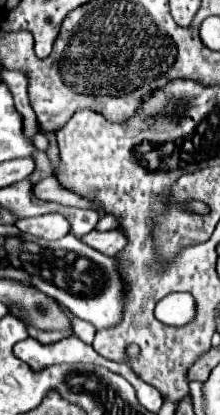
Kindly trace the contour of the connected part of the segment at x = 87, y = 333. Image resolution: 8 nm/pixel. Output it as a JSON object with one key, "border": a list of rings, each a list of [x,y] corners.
{"border":[[[63,307],[63,311],[71,317],[71,325],[73,325],[73,333],[81,339],[81,341],[85,341],[85,343],[93,343],[93,337],[95,337],[95,329],[93,329],[93,325],[91,323],[87,323],[87,321],[83,321],[83,319],[79,319],[79,317],[75,317],[75,315],[71,315],[65,307]]]}

